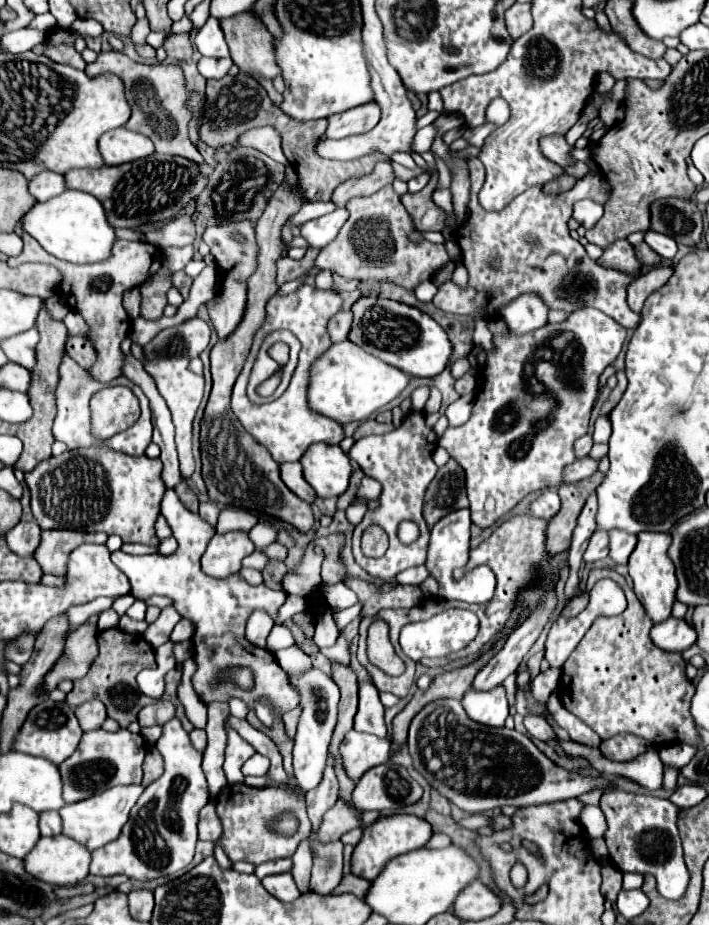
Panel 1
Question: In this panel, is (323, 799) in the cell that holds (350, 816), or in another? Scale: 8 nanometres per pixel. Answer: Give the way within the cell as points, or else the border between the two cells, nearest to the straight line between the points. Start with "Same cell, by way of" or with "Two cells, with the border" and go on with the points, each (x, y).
Two cells, with the border (314, 837), (316, 833), (319, 831), (319, 828), (321, 827), (323, 816), (327, 813), (327, 810), (330, 810), (336, 804), (336, 801), (340, 797)

